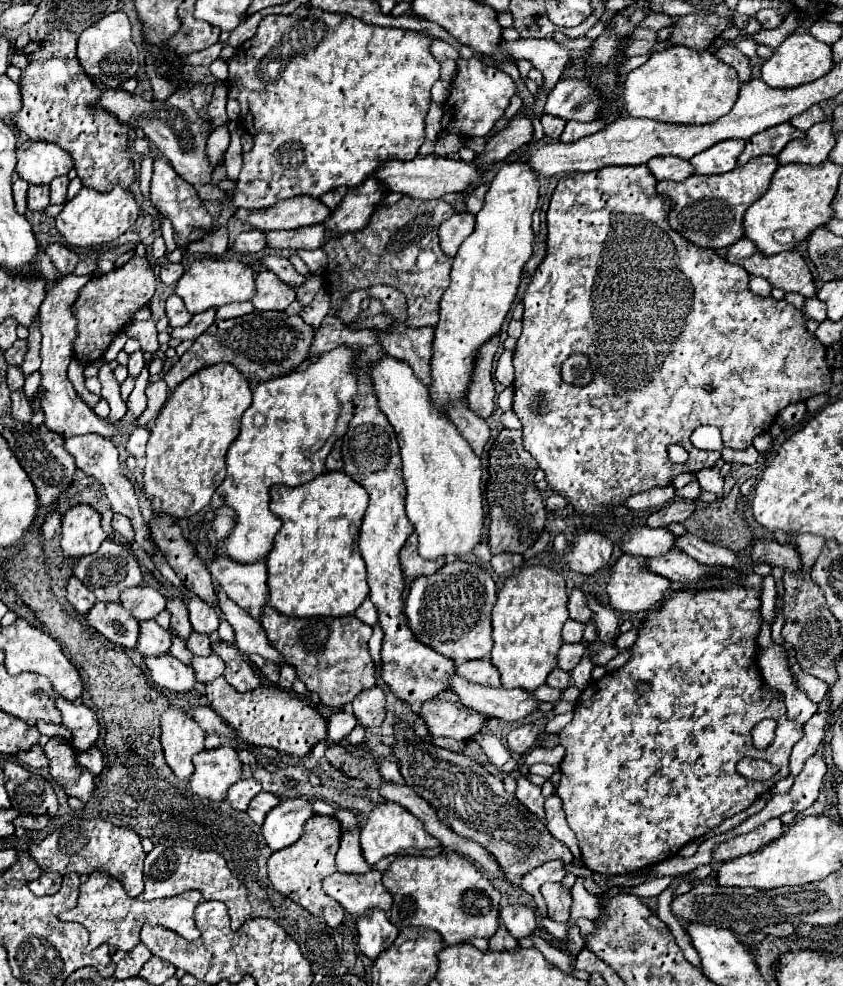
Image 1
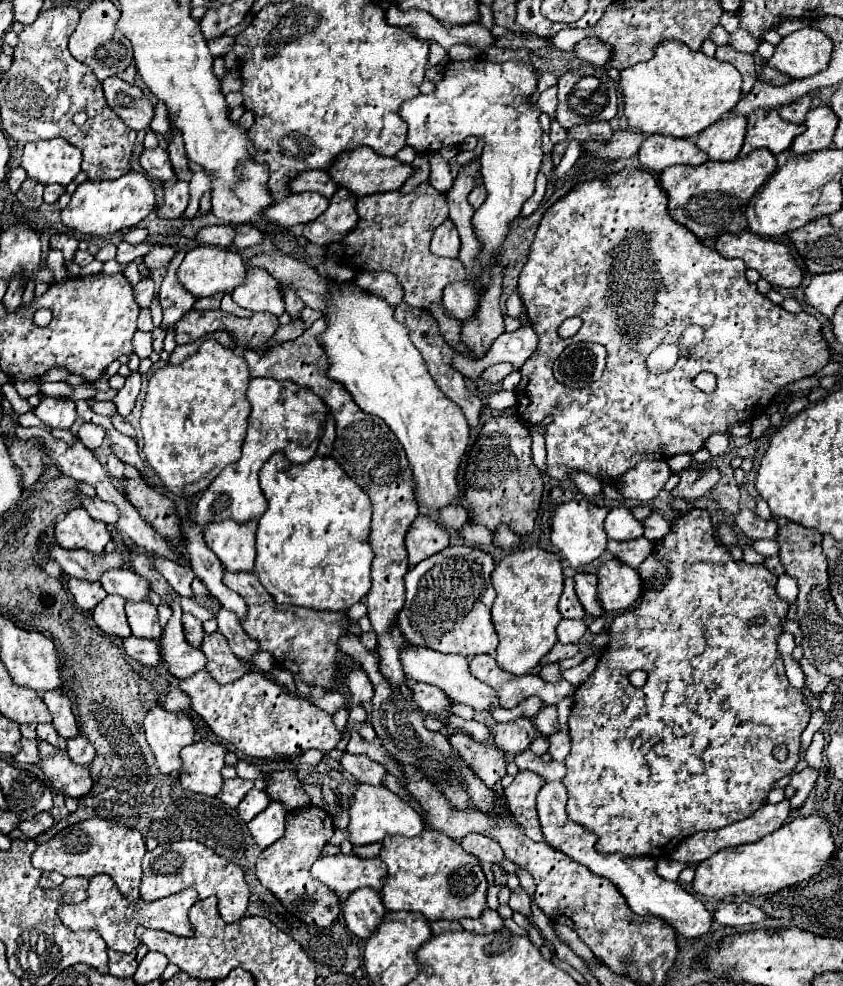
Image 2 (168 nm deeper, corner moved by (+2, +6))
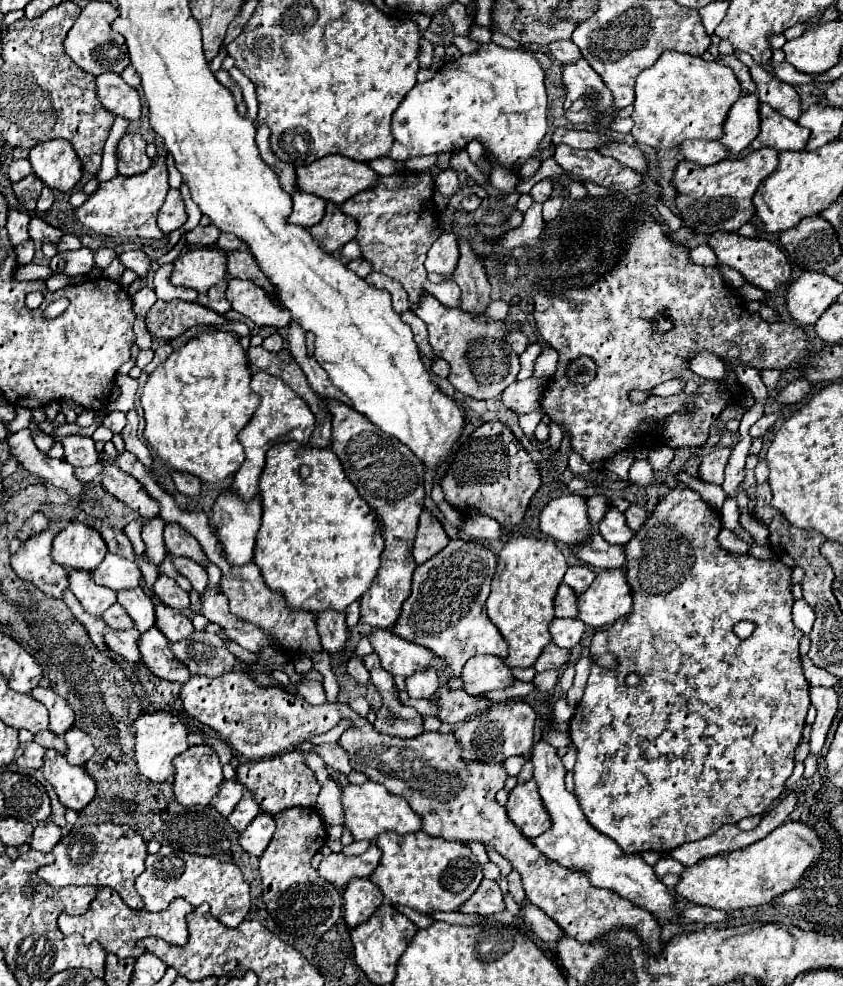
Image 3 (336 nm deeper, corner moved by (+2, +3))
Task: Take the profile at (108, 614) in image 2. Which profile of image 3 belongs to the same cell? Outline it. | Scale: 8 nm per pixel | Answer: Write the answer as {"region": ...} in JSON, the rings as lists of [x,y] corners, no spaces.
{"region":[[[114,603],[110,609],[106,609],[102,619],[106,621],[106,625],[110,629],[132,629],[134,627],[132,619],[128,619],[128,613],[118,603]]]}

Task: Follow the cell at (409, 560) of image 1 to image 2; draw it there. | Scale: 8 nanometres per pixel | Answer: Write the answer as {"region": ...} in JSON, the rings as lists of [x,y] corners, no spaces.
{"region":[[[420,514],[412,522],[406,534],[406,550],[408,550],[410,568],[420,564],[428,556],[444,550],[446,546],[448,546],[448,530],[432,516]]]}

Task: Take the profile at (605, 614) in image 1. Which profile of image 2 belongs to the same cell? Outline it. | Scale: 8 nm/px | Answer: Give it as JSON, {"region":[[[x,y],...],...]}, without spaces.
{"region":[[[588,572],[574,574],[574,590],[576,590],[584,610],[594,618],[602,616],[602,608],[600,608],[598,598],[596,598],[596,584],[598,584],[596,574],[588,574]]]}

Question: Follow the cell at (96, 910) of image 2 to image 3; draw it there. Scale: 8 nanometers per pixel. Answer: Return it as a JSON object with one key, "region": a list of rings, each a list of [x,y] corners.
{"region":[[[102,887],[98,889],[96,899],[90,903],[90,909],[84,915],[68,915],[62,913],[58,917],[58,927],[64,935],[70,933],[80,933],[84,937],[86,943],[92,941],[100,941],[102,947],[108,953],[114,953],[116,957],[138,957],[138,939],[142,937],[150,937],[150,935],[158,935],[160,939],[178,939],[178,945],[186,945],[188,943],[188,927],[186,927],[186,915],[192,911],[194,907],[184,901],[184,899],[174,899],[170,903],[170,909],[158,911],[158,913],[150,913],[146,909],[134,911],[128,905],[124,905],[124,901],[120,899],[120,895],[116,895],[116,891]]]}

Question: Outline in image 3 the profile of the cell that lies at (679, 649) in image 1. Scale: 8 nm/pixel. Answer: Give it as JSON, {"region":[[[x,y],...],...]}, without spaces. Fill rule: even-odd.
{"region":[[[678,487],[672,489],[666,497],[660,499],[656,511],[644,523],[644,527],[632,537],[632,541],[626,545],[628,551],[628,563],[624,565],[628,585],[632,589],[634,597],[634,609],[630,615],[614,621],[608,629],[596,631],[590,643],[590,653],[594,657],[592,671],[584,689],[584,697],[574,709],[574,717],[570,719],[570,737],[578,751],[578,759],[574,765],[574,795],[580,803],[580,809],[584,811],[588,823],[614,839],[618,847],[626,853],[644,853],[644,851],[656,851],[660,855],[670,853],[672,849],[690,843],[700,841],[714,831],[718,831],[722,825],[738,823],[744,817],[752,817],[762,813],[774,799],[780,797],[786,779],[792,775],[794,769],[794,753],[798,745],[802,743],[802,729],[804,719],[810,709],[810,695],[808,695],[808,681],[802,673],[800,655],[798,655],[798,641],[802,637],[802,631],[792,623],[792,603],[794,597],[790,593],[790,573],[792,569],[784,563],[776,561],[760,561],[750,555],[732,555],[716,543],[716,535],[722,529],[720,515],[712,511],[698,493]],[[740,619],[754,619],[756,631],[748,639],[738,639],[732,633],[734,623]],[[604,653],[616,655],[616,669],[606,669],[596,663],[598,657]],[[628,673],[638,673],[642,677],[642,683],[638,687],[626,687],[624,679]]]}

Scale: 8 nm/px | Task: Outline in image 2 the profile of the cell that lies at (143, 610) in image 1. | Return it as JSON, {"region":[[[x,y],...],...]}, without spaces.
{"region":[[[110,568],[100,576],[100,584],[108,594],[118,594],[126,600],[144,600],[150,590],[148,580],[130,568]]]}

